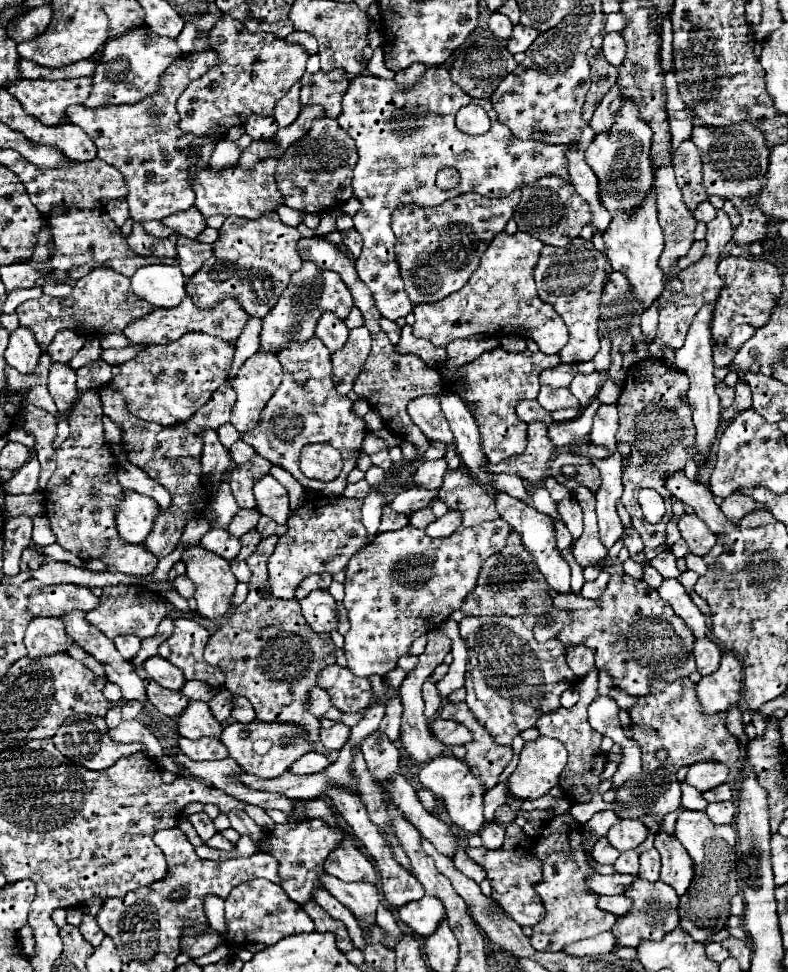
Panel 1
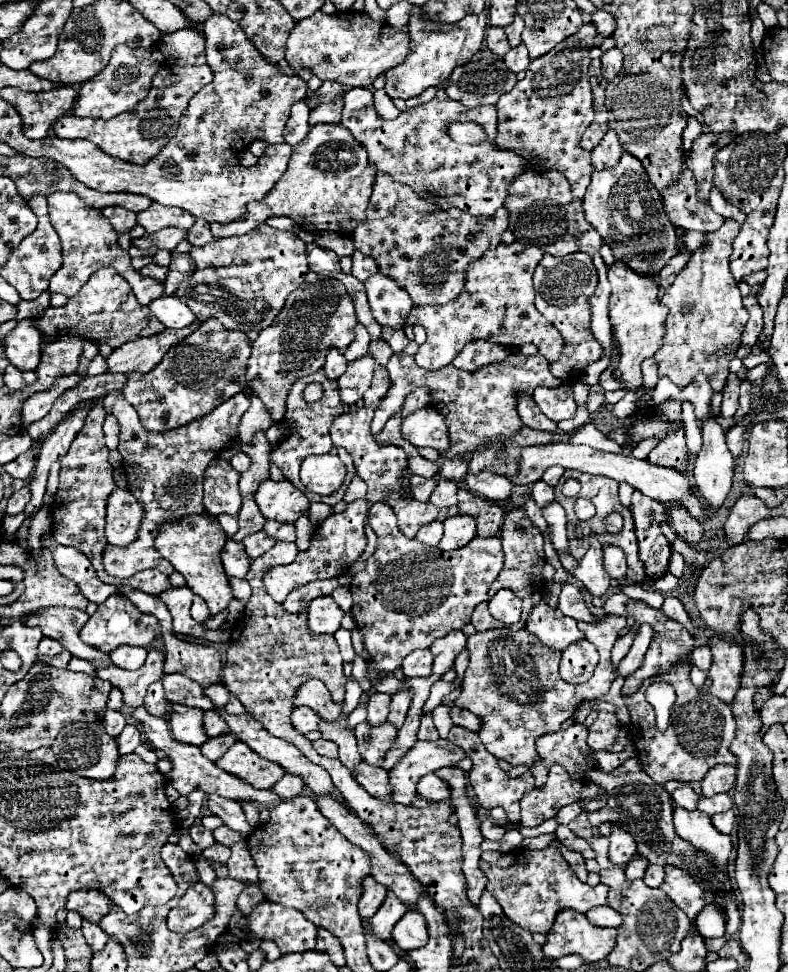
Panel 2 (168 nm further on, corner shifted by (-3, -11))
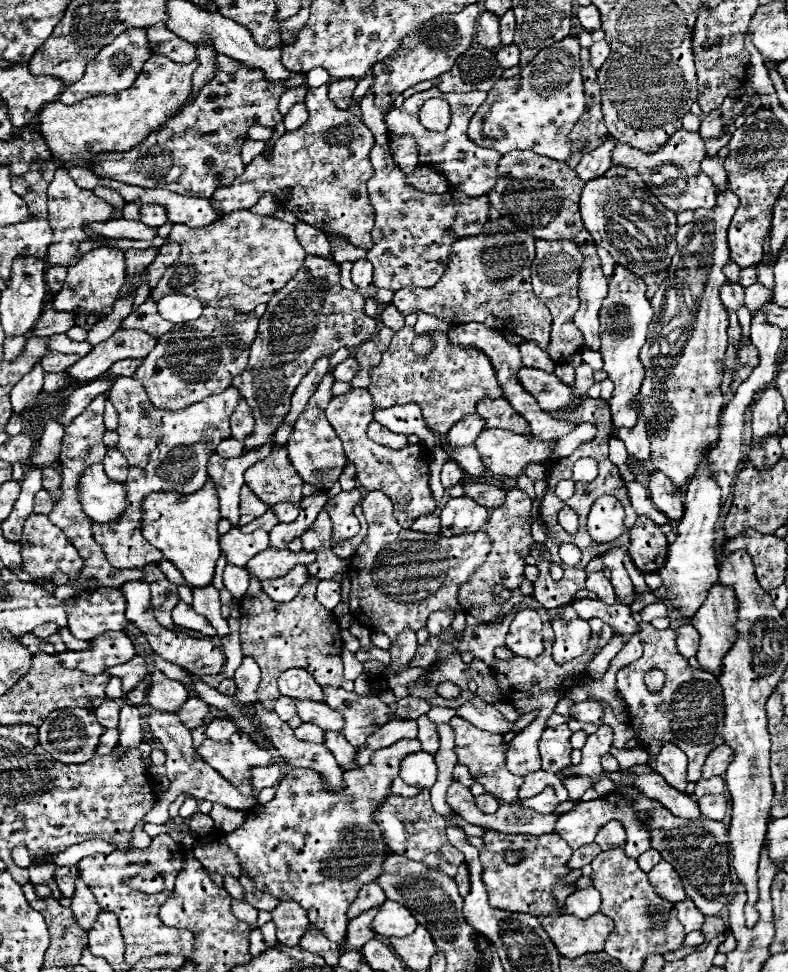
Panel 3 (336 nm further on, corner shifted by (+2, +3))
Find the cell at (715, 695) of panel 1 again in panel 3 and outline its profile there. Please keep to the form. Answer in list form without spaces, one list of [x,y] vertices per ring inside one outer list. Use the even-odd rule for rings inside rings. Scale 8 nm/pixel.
[[[716,583],[708,591],[706,601],[700,605],[700,609],[696,611],[696,615],[692,619],[692,625],[700,633],[700,649],[696,653],[700,669],[704,669],[704,671],[708,671],[712,675],[720,675],[722,673],[722,659],[730,651],[730,647],[734,645],[736,635],[738,635],[738,631],[734,627],[736,621],[738,621],[738,601],[736,601],[732,589]]]

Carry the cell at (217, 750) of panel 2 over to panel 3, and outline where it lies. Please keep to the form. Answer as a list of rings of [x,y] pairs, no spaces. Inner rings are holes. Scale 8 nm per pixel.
[[[216,717],[214,721],[208,723],[206,727],[206,737],[212,739],[212,741],[226,741],[230,739],[234,733],[236,733],[236,725],[232,725],[230,719],[226,717]]]

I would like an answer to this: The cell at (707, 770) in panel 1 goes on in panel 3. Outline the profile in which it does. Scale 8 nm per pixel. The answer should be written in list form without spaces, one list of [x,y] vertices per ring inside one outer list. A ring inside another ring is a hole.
[[[718,745],[706,759],[704,769],[702,769],[702,777],[710,779],[714,775],[724,775],[726,767],[732,761],[732,749],[728,749],[728,745]]]

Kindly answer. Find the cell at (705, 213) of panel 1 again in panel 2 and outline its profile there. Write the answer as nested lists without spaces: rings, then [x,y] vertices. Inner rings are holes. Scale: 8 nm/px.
[[[685,157],[677,183],[673,183],[673,187],[667,187],[667,191],[661,195],[669,221],[679,229],[709,233],[717,231],[725,221],[709,207],[709,201],[699,199],[697,179],[693,177],[693,171],[685,165]]]

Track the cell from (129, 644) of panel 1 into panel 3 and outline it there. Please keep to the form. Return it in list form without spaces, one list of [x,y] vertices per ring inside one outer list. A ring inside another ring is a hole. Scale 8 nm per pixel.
[[[106,631],[96,641],[92,641],[92,649],[84,653],[64,651],[60,653],[60,663],[68,669],[80,669],[88,675],[98,675],[106,667],[120,665],[130,661],[136,655],[136,647],[132,639],[122,631]]]

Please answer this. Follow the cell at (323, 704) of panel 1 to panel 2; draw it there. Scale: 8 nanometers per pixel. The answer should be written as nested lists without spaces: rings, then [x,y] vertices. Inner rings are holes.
[[[295,707],[293,713],[291,713],[291,723],[297,731],[301,731],[305,735],[305,733],[319,727],[321,717],[315,711],[311,711],[309,707]]]

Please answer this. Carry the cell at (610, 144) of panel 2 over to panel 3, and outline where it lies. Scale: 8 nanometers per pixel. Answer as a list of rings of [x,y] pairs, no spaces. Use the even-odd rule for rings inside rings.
[[[606,137],[606,141],[596,147],[594,151],[586,153],[582,161],[576,167],[576,173],[580,179],[590,181],[592,177],[600,177],[606,173],[606,169],[612,165],[612,151],[616,147],[616,141],[612,137]]]

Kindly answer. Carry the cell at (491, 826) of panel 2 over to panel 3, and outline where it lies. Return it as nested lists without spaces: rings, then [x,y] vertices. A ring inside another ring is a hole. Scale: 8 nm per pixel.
[[[484,793],[484,795],[476,797],[476,805],[478,805],[478,809],[480,809],[482,813],[488,813],[488,815],[490,815],[490,813],[496,813],[496,809],[500,807],[500,801],[496,801],[496,797]]]

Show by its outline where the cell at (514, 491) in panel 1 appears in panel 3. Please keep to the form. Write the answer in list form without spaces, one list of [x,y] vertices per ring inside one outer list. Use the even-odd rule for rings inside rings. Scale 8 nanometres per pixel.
[[[446,447],[448,453],[450,453],[450,459],[456,461],[470,477],[482,477],[486,473],[486,467],[484,463],[480,461],[480,453],[472,447],[464,447],[464,449],[452,449],[452,447]]]

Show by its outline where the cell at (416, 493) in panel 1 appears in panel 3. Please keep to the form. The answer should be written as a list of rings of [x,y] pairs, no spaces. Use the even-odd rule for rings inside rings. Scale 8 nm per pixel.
[[[446,461],[444,467],[442,467],[442,473],[440,473],[442,485],[446,489],[450,489],[450,487],[454,487],[454,485],[458,485],[462,481],[462,475],[464,475],[464,471],[454,461]]]

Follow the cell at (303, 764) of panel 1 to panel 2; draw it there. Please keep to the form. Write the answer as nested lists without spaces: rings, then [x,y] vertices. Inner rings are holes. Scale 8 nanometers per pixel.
[[[285,773],[283,779],[273,785],[273,791],[277,795],[281,795],[281,799],[293,799],[293,797],[301,795],[303,789],[305,789],[303,779],[297,777],[297,775],[289,775],[289,773]]]

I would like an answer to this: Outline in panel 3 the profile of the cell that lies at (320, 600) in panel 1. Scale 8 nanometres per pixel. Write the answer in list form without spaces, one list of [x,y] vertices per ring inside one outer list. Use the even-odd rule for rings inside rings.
[[[334,579],[320,581],[318,591],[316,591],[316,599],[324,605],[324,609],[332,611],[340,603],[340,583]]]

